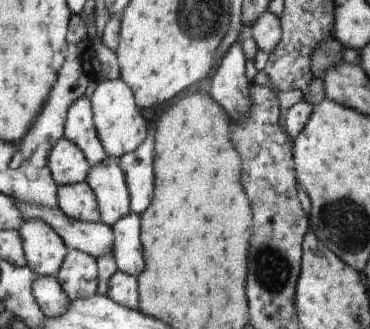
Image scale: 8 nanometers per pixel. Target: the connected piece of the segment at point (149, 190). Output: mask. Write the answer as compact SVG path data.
M149 128L148 136L135 151L118 158L129 190L130 211L136 215L141 215L149 207L153 195L154 131L155 128Z

